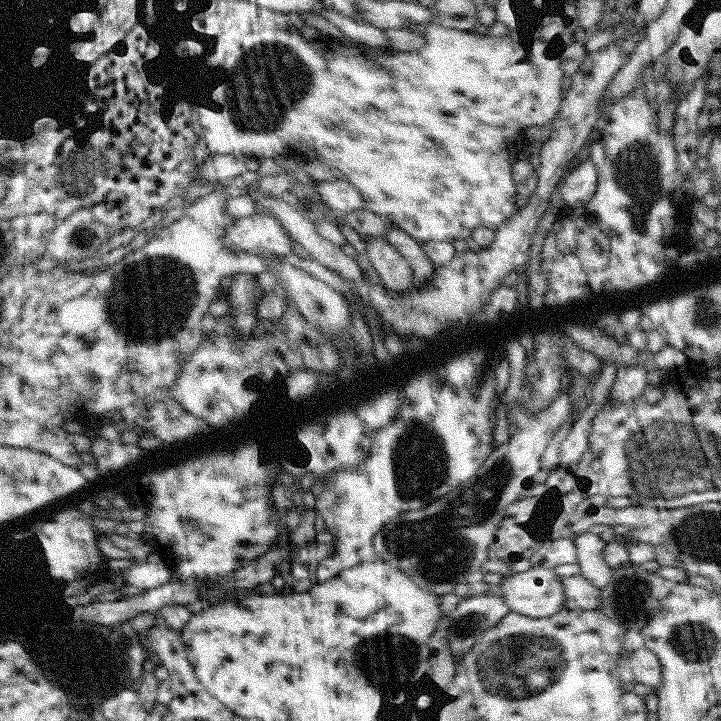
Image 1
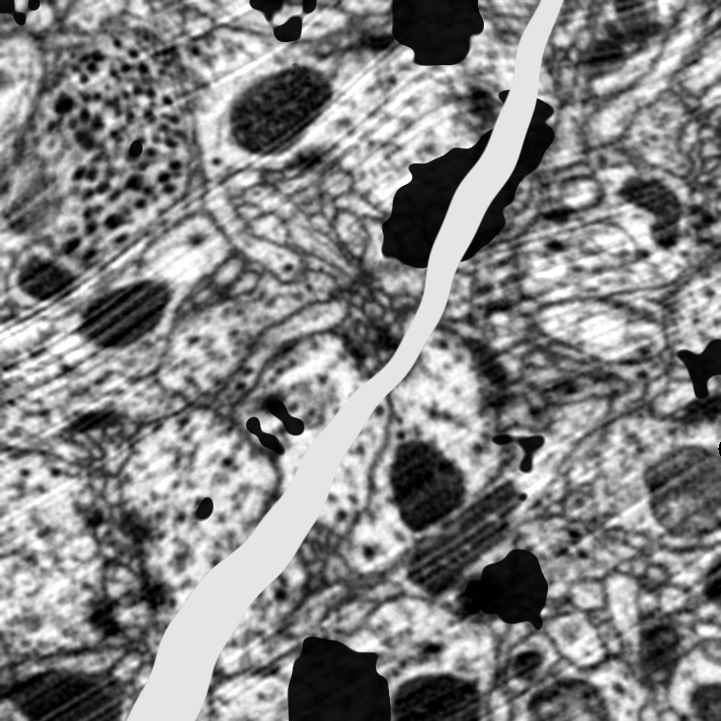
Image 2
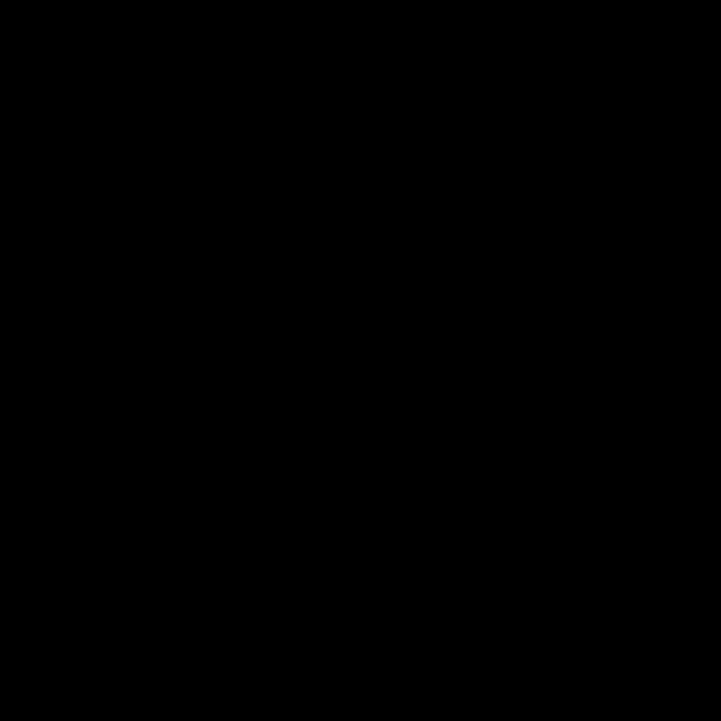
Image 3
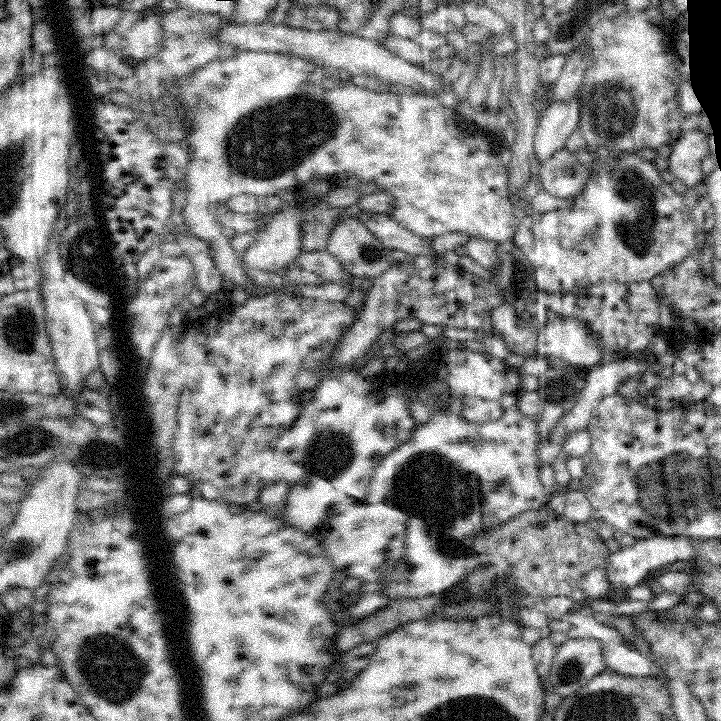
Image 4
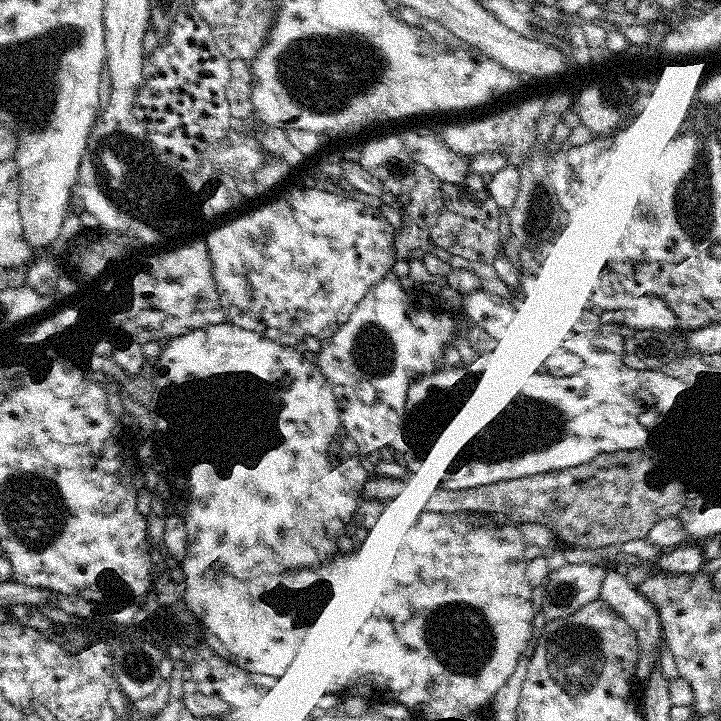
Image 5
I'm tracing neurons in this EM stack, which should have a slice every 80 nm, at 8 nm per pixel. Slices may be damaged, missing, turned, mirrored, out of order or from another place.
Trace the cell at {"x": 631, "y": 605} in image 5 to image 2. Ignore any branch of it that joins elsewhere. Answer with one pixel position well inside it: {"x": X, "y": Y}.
{"x": 578, "y": 642}

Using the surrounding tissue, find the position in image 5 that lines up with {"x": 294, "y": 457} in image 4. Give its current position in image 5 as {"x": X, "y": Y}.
{"x": 348, "y": 339}

